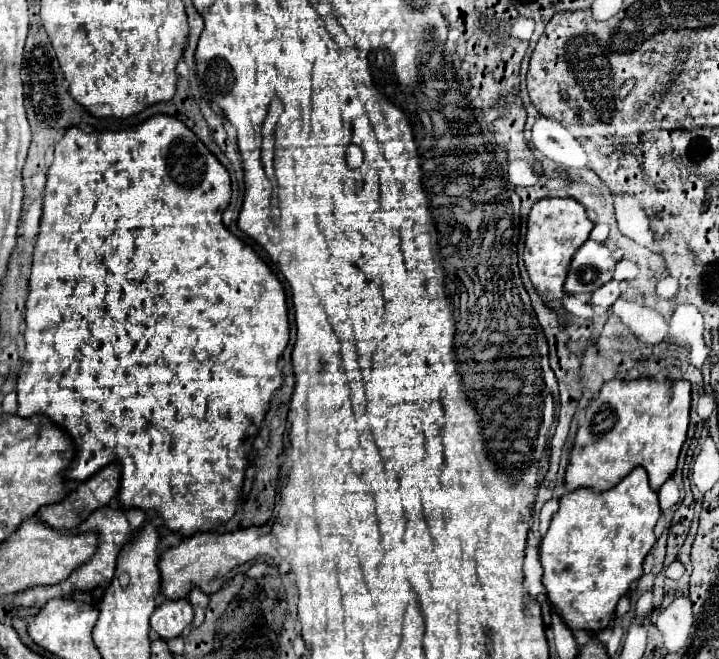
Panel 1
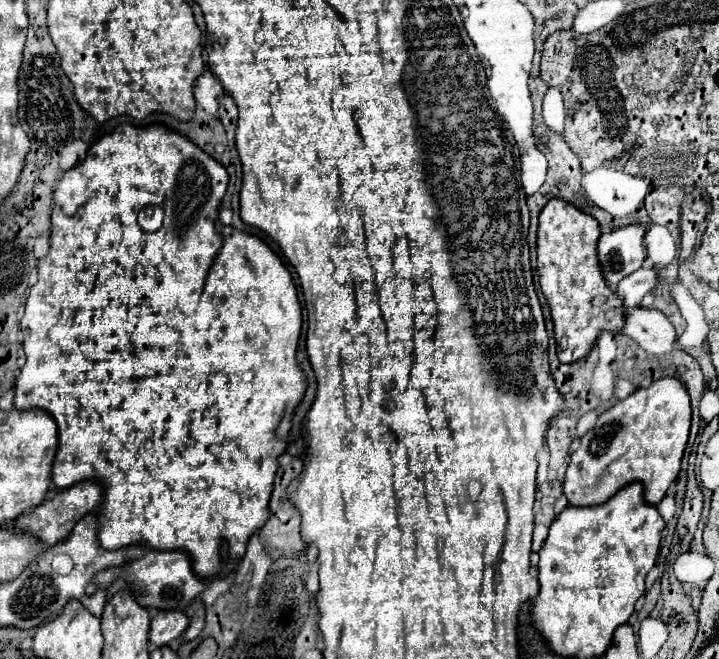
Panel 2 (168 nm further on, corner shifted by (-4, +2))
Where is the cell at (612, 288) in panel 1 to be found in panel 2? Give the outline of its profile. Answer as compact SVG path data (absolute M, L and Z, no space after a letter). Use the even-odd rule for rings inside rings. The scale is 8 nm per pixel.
M643 266L631 276L627 276L617 286L617 294L625 298L625 306L641 306L641 300L651 294L657 286L657 270Z

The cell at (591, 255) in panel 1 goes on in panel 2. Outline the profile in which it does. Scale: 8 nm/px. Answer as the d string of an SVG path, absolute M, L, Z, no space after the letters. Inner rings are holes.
M629 224L599 238L599 262L611 288L615 288L625 276L641 268L645 262L645 232L647 228L643 224Z

